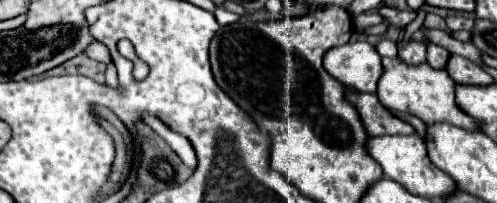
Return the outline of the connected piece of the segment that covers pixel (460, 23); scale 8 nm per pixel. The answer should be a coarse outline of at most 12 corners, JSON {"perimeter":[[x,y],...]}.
{"perimeter":[[448,17],[448,29],[470,31],[474,19]]}

